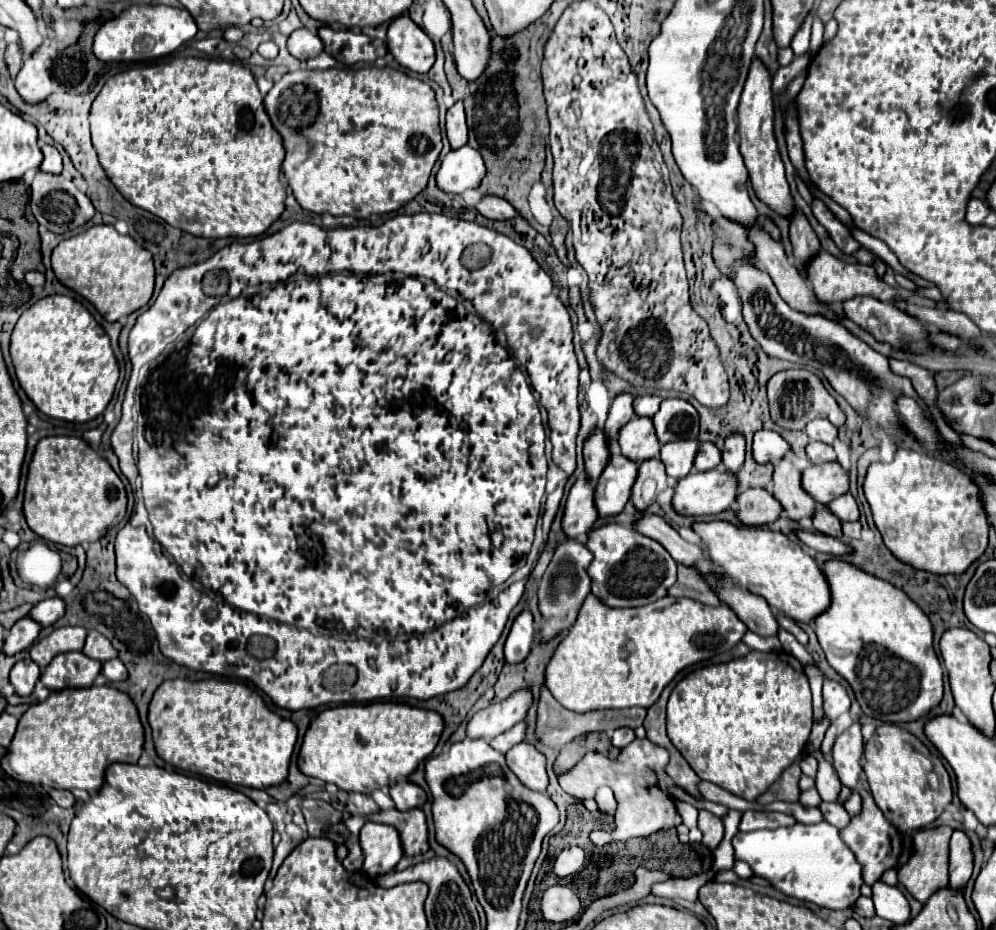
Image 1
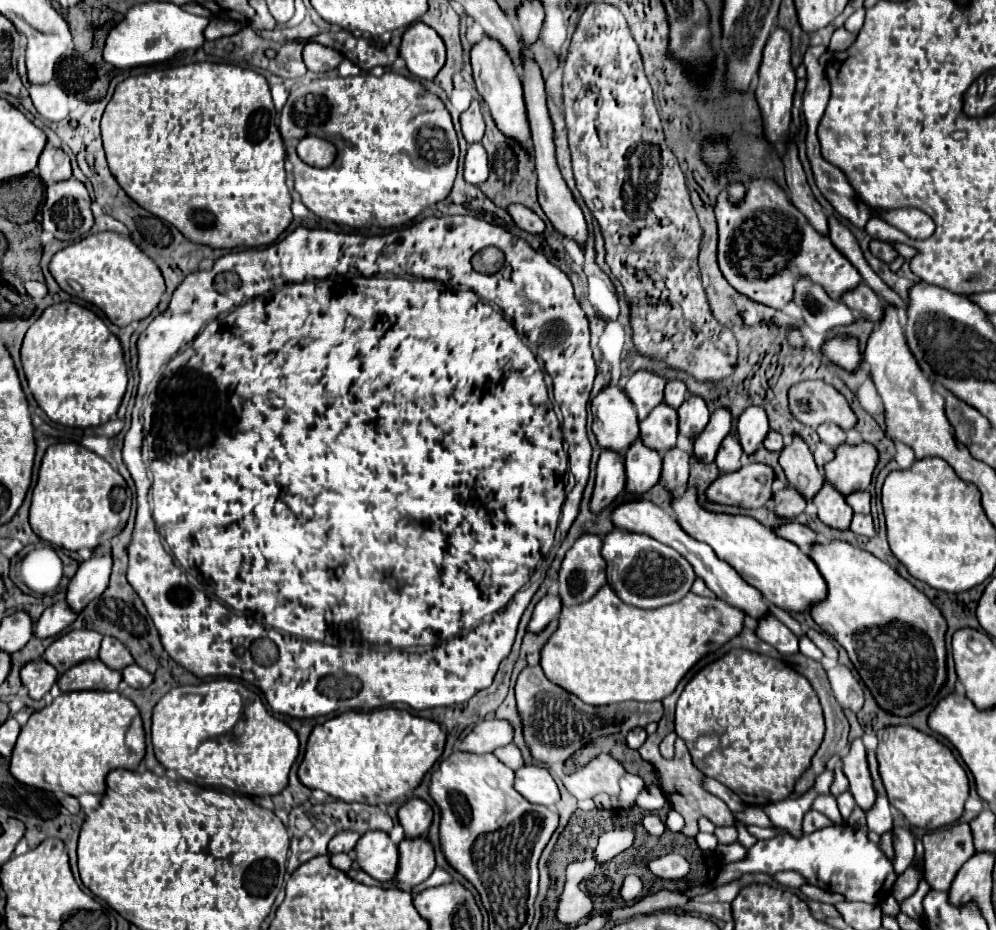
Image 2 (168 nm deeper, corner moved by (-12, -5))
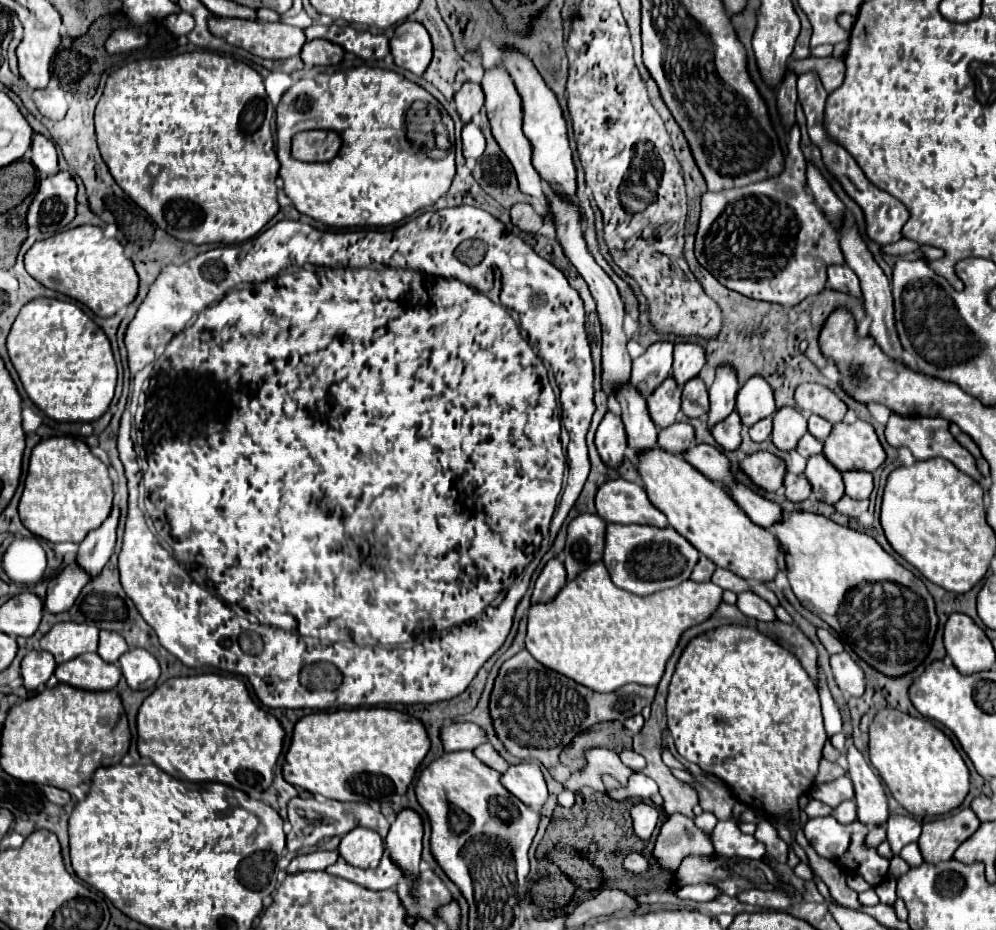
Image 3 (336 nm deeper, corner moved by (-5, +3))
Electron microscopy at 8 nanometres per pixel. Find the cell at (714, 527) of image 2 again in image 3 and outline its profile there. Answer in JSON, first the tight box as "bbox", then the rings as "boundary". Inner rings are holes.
{"bbox":[639,448,785,582],"boundary":[[[655,448],[639,456],[639,474],[645,482],[649,500],[667,516],[669,524],[719,568],[757,582],[771,582],[785,570],[785,564],[781,564],[785,550],[779,540],[769,530],[753,524],[725,488],[705,478],[681,456]]]}

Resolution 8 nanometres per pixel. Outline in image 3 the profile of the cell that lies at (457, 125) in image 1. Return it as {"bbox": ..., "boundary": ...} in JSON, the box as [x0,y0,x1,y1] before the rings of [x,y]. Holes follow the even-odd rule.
{"bbox":[455,82,483,124],"boundary":[[[465,82],[459,92],[455,94],[455,102],[457,102],[457,112],[461,116],[463,124],[469,124],[471,118],[475,114],[479,114],[481,106],[483,106],[483,92],[479,84],[473,82]]]}

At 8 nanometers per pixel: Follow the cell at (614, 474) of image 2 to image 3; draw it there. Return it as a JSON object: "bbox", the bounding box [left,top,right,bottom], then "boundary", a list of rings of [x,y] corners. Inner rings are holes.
{"bbox":[595,412,627,468],"boundary":[[[607,412],[601,420],[597,434],[595,434],[595,446],[597,452],[607,468],[619,468],[627,450],[625,444],[625,428],[621,424],[621,418]]]}

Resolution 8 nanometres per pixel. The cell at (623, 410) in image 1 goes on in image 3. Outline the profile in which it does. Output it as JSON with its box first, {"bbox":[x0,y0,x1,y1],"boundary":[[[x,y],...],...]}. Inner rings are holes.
{"bbox":[631,342,673,396],"boundary":[[[655,342],[647,348],[645,354],[633,360],[631,384],[643,396],[649,396],[671,372],[673,362],[673,344]]]}

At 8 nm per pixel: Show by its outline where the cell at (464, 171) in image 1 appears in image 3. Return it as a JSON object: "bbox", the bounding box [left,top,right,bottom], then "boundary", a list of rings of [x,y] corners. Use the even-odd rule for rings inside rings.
{"bbox":[463,122,485,158],"boundary":[[[469,122],[463,128],[463,156],[465,158],[479,158],[485,150],[485,138],[481,134],[481,130],[477,128],[477,124]]]}

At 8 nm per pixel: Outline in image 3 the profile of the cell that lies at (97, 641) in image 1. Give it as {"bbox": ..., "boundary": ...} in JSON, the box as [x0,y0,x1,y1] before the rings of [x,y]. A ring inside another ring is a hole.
{"bbox":[97,630,129,664],"boundary":[[[101,630],[99,632],[99,650],[97,654],[111,664],[117,664],[119,656],[125,654],[129,650],[127,642],[117,634],[117,632],[109,632],[109,630]]]}

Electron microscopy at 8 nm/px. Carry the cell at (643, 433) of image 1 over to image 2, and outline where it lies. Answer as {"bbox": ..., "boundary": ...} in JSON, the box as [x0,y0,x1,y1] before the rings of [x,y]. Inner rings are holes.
{"bbox":[640,404,678,452],"boundary":[[[658,404],[644,422],[640,422],[640,434],[646,446],[666,452],[676,446],[678,436],[678,414],[668,404]]]}

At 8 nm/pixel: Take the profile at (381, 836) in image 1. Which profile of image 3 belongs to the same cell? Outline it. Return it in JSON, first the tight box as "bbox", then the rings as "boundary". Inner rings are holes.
{"bbox":[337,826,383,868],"boundary":[[[357,826],[341,838],[337,852],[357,868],[377,868],[383,854],[383,840],[377,832]]]}

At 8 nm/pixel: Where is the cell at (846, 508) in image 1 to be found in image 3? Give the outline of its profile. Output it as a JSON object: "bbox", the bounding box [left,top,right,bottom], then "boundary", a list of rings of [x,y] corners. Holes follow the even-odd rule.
{"bbox":[843,470,873,500],"boundary":[[[861,470],[843,472],[843,482],[845,482],[845,494],[855,500],[869,498],[873,490],[873,476],[869,472],[861,472]]]}

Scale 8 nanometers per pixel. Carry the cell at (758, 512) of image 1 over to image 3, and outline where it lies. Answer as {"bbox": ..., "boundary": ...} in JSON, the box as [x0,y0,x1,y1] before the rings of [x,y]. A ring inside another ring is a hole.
{"bbox":[783,474,811,502],"boundary":[[[787,474],[783,480],[783,486],[785,486],[785,498],[789,502],[803,502],[811,494],[809,482],[801,476],[795,476],[795,474]]]}

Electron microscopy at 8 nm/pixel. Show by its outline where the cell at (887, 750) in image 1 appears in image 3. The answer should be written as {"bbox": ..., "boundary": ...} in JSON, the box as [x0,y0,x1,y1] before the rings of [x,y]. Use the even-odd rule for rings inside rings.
{"bbox":[869,710,969,816],"boundary":[[[881,710],[869,726],[869,754],[871,764],[879,770],[879,776],[885,780],[893,798],[913,816],[939,816],[949,810],[955,810],[969,792],[969,770],[953,746],[953,742],[935,728],[929,720],[911,718],[899,710]]]}

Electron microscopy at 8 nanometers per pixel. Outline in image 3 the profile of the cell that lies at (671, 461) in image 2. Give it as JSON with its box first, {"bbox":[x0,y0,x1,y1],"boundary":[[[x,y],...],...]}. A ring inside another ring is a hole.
{"bbox":[657,422,695,456],"boundary":[[[677,422],[677,424],[671,424],[669,428],[663,428],[659,432],[657,446],[661,450],[665,450],[665,452],[683,456],[691,448],[693,438],[695,438],[693,428],[689,424],[685,424],[685,422]]]}

